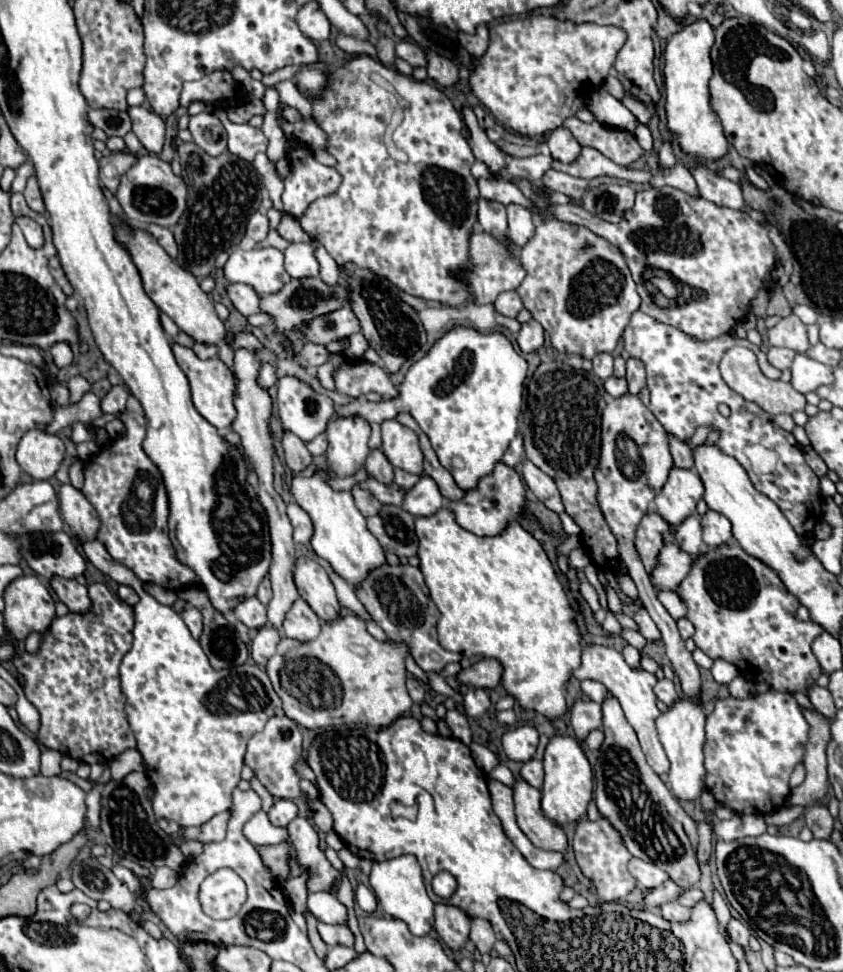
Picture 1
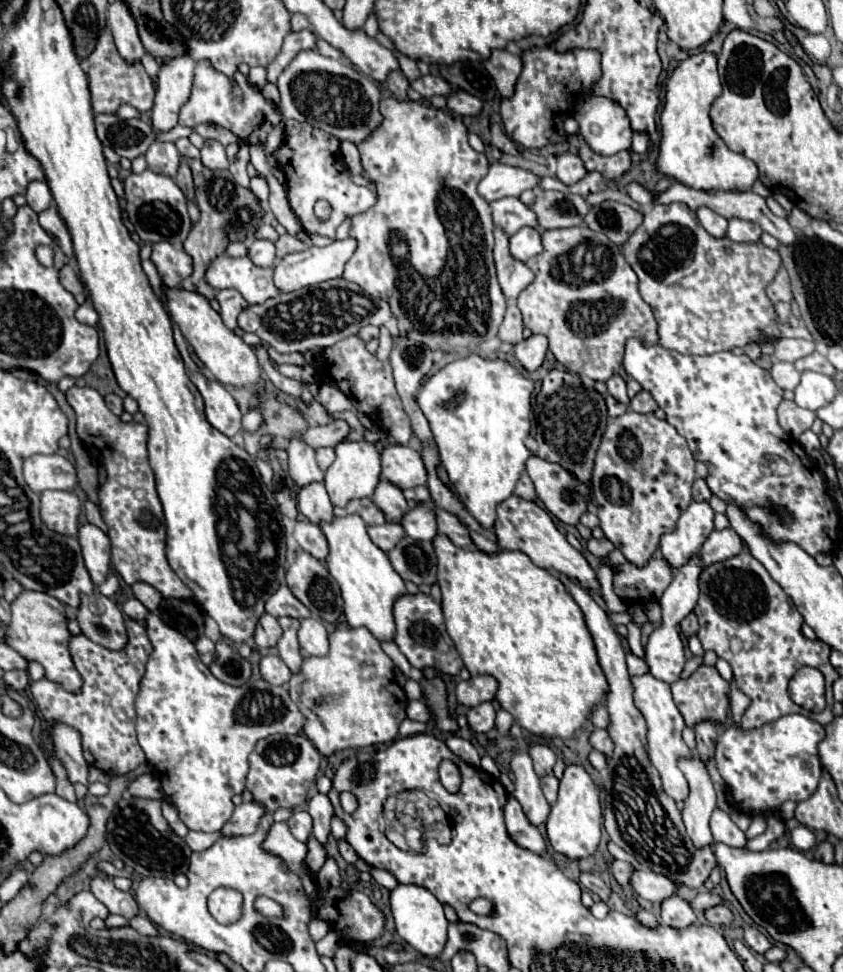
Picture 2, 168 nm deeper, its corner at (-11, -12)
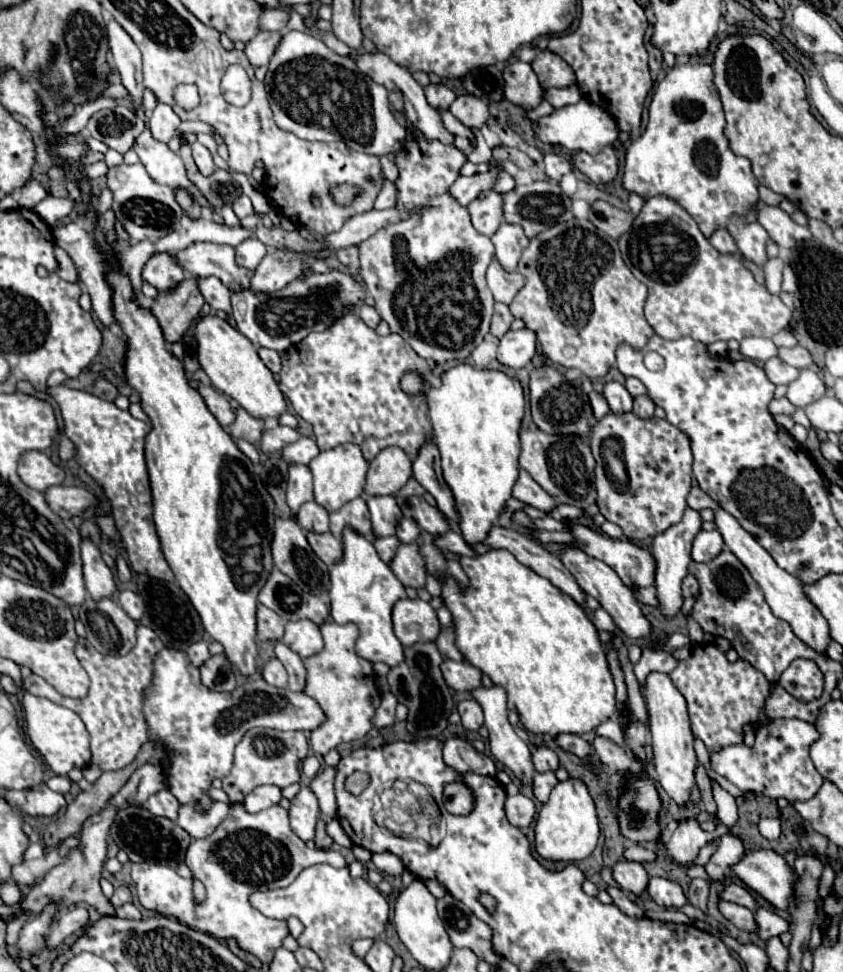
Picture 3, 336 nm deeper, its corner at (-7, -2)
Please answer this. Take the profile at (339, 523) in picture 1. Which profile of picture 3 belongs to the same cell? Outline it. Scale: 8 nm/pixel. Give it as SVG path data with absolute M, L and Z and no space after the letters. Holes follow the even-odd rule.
M345 528L343 542L343 558L331 566L331 616L337 624L353 622L359 628L359 640L355 646L355 652L359 658L365 658L369 662L385 662L387 666L397 666L403 660L403 646L393 634L391 624L391 608L397 600L405 598L403 584L395 578L391 568L379 558L375 546L363 538L357 536L351 528Z

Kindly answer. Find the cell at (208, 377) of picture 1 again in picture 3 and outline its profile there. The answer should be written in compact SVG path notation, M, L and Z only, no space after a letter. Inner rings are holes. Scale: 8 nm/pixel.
M197 384L195 388L201 398L205 400L207 408L211 410L211 414L217 418L217 422L225 428L235 420L235 412L229 406L229 400L225 396L221 396L221 392L217 392L213 386L205 386L205 384Z

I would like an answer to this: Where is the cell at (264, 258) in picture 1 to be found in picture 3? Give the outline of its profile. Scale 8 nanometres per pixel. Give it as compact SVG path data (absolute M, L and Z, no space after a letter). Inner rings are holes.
M199 242L173 252L187 276L215 276L233 292L249 288L253 272L235 264L235 248L227 244Z

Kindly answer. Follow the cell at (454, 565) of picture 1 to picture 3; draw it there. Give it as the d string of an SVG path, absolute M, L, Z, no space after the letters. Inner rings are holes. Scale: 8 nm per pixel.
M489 550L475 558L461 556L461 566L469 576L469 592L465 596L457 596L453 588L443 592L457 626L455 644L473 666L507 690L509 704L517 710L521 724L533 734L557 736L561 732L585 734L607 722L617 712L615 684L599 632L585 608L549 580L517 562L509 550Z

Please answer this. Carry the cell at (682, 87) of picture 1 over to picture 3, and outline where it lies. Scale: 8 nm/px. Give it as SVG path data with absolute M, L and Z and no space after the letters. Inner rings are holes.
M679 64L665 74L665 78L657 84L651 104L649 104L649 122L639 140L631 142L625 150L623 162L623 188L631 194L639 194L649 200L653 196L667 196L675 200L687 214L697 222L699 230L705 238L709 238L715 230L727 230L727 222L733 214L747 216L757 202L757 178L751 172L751 162L733 154L729 148L729 140L725 136L725 116L719 92L713 84L713 68L709 64Z

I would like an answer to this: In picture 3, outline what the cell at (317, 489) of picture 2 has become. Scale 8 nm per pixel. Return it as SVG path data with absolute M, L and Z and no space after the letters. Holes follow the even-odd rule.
M309 502L301 506L301 512L297 514L297 524L305 532L323 534L329 532L329 514L317 502Z

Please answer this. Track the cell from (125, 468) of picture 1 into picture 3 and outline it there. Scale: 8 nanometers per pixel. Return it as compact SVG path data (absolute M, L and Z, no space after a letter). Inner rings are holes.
M49 386L47 394L59 404L65 420L65 436L75 446L75 460L81 468L95 478L103 488L113 506L113 518L121 534L119 546L127 552L129 564L135 572L145 572L153 578L175 580L159 544L155 532L153 508L151 508L151 488L145 466L145 436L151 432L149 422L133 418L127 410L119 410L113 402L105 402L89 392L71 390L67 386Z

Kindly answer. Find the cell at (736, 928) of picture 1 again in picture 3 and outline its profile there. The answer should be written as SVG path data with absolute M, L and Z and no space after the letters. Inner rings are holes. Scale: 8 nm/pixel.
M759 908L755 912L755 918L759 924L759 938L761 940L769 940L771 936L779 936L789 930L789 922L785 918L781 918L777 912L771 912L767 908Z

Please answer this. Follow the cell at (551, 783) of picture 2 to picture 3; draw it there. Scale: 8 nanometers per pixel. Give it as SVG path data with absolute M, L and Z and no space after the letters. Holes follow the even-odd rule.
M543 772L543 774L535 774L533 776L533 794L535 794L535 798L539 800L539 802L547 802L547 798L549 798L549 794L551 794L551 790L557 786L557 778L555 778L555 774L553 772Z

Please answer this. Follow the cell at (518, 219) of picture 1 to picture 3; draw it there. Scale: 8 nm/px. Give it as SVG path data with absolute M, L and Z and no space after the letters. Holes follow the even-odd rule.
M501 224L497 232L491 236L495 244L495 256L505 272L515 272L521 252L529 246L527 236L521 232L521 228L513 224Z

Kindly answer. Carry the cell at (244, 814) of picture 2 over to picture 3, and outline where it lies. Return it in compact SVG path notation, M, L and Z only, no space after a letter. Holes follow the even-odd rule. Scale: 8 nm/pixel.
M265 784L255 788L247 798L245 798L245 808L249 808L249 812L259 812L265 808L271 808L275 804L281 802L281 788L273 786L273 784Z

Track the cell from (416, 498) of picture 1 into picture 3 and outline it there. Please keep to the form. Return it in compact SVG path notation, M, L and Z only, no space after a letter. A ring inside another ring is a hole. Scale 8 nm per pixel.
M401 520L399 526L397 526L397 538L399 542L405 542L405 544L413 544L417 542L417 536L421 534L421 530L417 528L417 524L413 524L413 520Z

